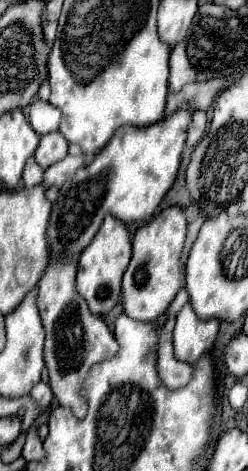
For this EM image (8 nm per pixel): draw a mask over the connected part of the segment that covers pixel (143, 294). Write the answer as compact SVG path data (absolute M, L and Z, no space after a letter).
M168 207L140 227L132 239L132 261L122 279L122 307L134 321L156 321L166 313L182 289L184 267L180 263L186 239L186 215L180 207Z

